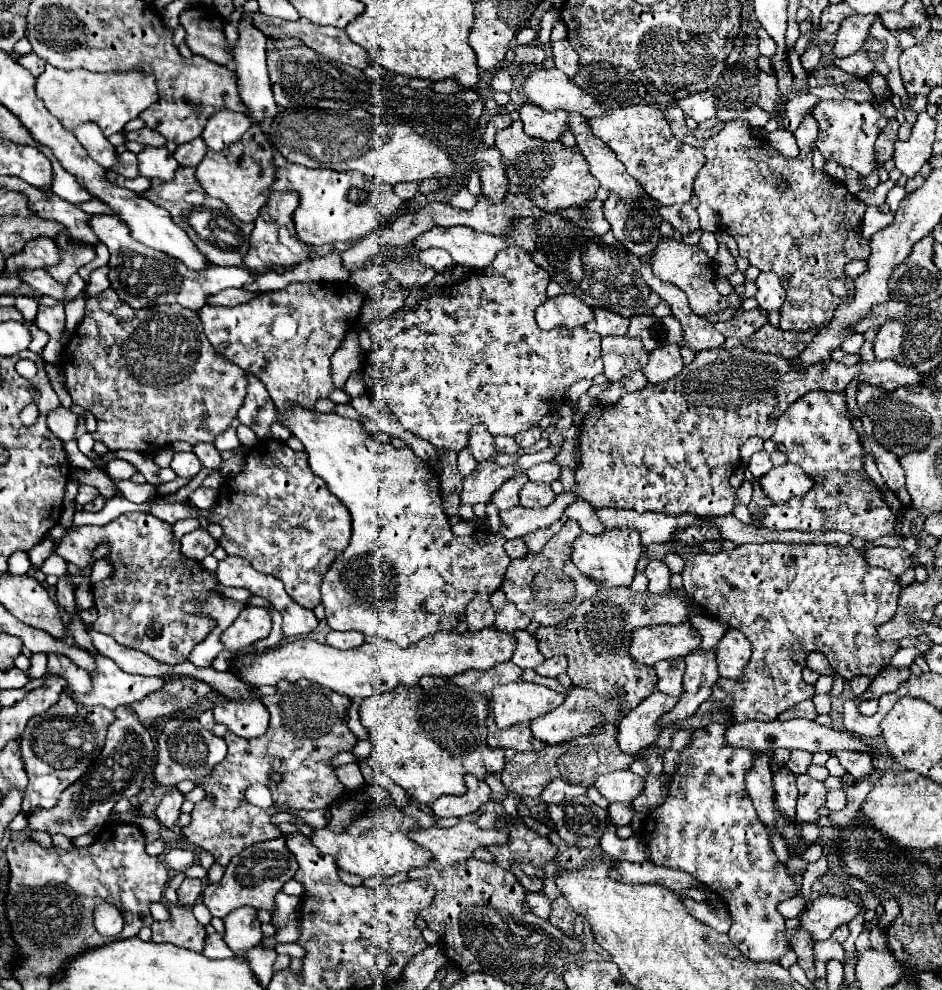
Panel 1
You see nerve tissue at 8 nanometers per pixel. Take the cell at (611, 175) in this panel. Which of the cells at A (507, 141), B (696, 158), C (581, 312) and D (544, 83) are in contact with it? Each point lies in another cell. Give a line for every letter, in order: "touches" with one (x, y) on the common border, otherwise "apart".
A: touches (587, 165)
B: touches (614, 153)
C: apart
D: touches (579, 114)

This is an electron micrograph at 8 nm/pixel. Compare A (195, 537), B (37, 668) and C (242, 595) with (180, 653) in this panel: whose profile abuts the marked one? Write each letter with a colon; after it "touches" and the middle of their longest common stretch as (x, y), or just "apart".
A: touches (185, 555)
B: apart
C: touches (224, 593)

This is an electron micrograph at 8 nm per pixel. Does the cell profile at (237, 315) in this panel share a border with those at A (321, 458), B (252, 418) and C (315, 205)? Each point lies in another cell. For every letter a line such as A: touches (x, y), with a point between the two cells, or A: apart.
A: touches (296, 407)
B: touches (265, 388)
C: apart

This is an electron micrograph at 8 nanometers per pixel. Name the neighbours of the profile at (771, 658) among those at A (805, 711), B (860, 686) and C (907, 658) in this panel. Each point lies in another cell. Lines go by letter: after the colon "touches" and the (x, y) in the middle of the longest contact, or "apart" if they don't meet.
A: touches (792, 706)
B: touches (859, 675)
C: touches (892, 656)

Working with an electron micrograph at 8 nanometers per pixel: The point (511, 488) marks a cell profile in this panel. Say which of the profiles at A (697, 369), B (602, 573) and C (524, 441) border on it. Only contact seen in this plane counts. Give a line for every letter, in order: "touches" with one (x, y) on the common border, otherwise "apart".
A: touches (509, 507)
B: apart
C: apart

